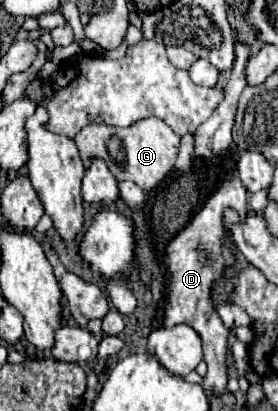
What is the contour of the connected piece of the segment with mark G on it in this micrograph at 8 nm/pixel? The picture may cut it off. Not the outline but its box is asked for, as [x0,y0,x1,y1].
[74,118,180,192]

